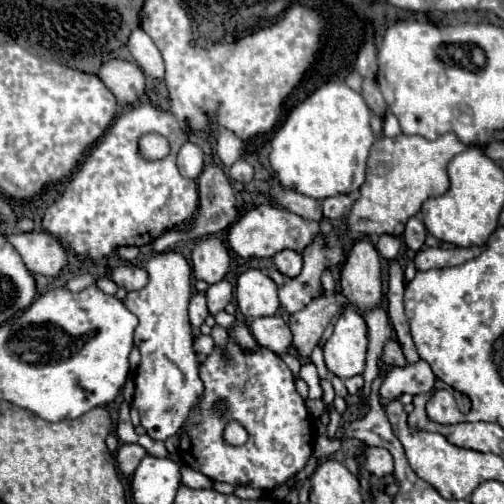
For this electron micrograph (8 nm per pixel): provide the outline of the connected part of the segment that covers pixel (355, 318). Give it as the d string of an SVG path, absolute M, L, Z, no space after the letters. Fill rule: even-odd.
M356 309L340 313L332 337L324 345L326 367L340 379L360 375L366 365L368 327Z

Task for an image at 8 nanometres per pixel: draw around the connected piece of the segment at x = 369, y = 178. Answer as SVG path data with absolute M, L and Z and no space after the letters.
M446 133L434 141L430 139L424 139L420 135L416 137L410 137L410 135L398 135L394 139L390 137L380 137L374 147L372 147L372 153L370 153L370 159L368 159L368 169L366 169L366 181L360 189L360 199L354 203L350 215L348 215L348 227L354 229L354 231L360 231L360 233L366 233L366 235L396 235L400 237L404 233L404 227L406 227L406 221L416 215L422 207L422 203L430 197L440 197L448 191L450 187L450 181L448 181L448 163L454 155L466 151L468 145L464 145L454 133Z

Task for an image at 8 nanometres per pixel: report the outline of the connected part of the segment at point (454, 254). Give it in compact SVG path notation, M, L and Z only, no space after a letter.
M429 247L420 250L416 254L414 263L418 271L428 271L432 268L444 268L448 265L460 265L468 259L478 257L478 253L482 253L484 247L456 247L456 249L443 249L439 247Z

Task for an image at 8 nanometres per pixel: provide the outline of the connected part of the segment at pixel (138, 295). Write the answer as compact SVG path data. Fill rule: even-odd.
M164 251L146 263L150 281L146 289L128 293L124 299L126 309L138 317L134 345L142 361L136 369L134 407L140 413L142 427L152 439L168 439L176 435L190 409L202 397L202 379L198 375L198 355L192 349L192 327L188 321L188 301L192 297L190 263L180 251Z

